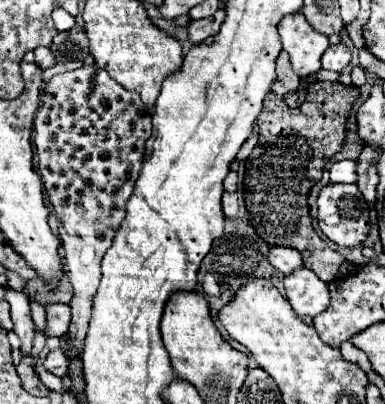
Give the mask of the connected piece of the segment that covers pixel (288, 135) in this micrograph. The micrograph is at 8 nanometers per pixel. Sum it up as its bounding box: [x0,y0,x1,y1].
[245,82,359,282]

